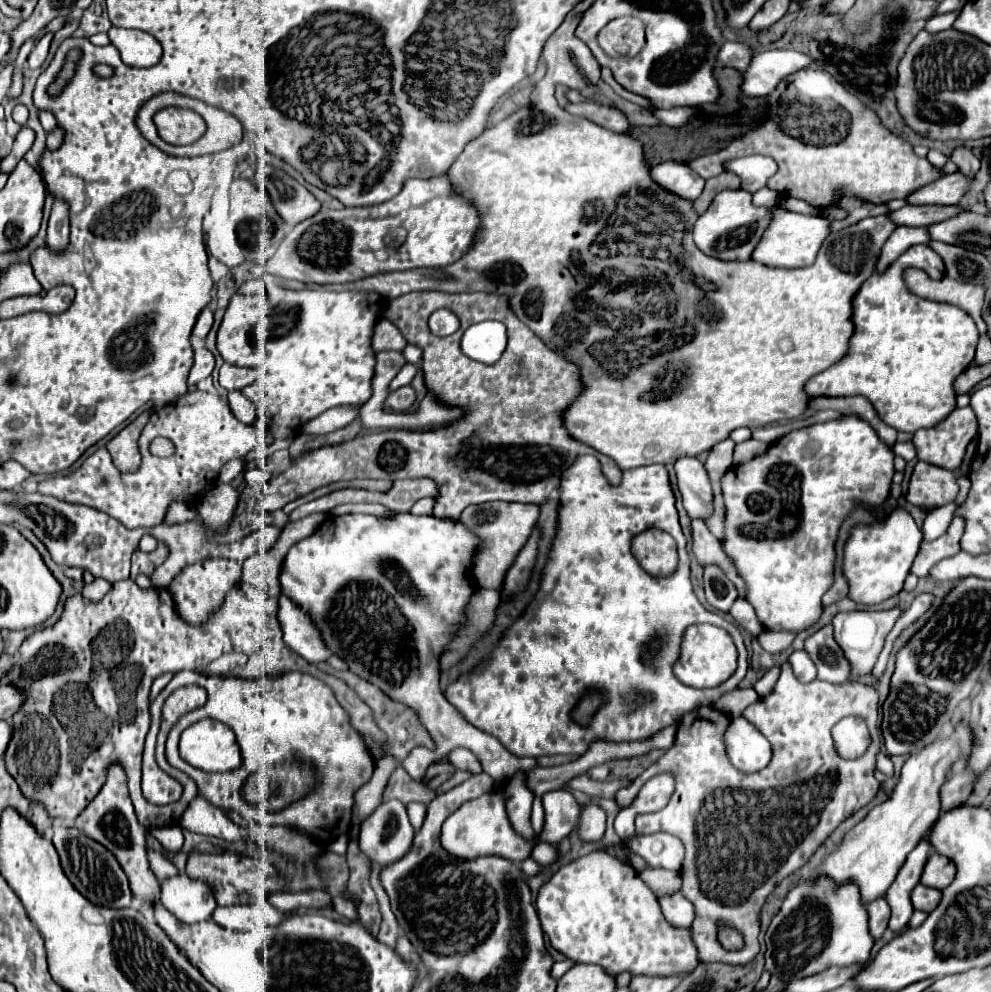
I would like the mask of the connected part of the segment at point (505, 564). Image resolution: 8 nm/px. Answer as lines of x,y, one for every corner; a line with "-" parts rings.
484,502
484,504
472,504
464,508
460,522
466,524
472,532
476,532
484,544
480,546
480,552
476,554
474,564
474,578
480,588
502,588
504,576
512,562
516,560
518,552
528,542
536,522
540,516
540,506
536,504
518,504
518,502

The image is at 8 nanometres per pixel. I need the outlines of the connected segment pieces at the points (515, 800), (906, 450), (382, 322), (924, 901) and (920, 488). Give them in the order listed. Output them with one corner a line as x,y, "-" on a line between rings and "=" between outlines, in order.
518,772
506,784
506,788
508,788
508,818
512,820
512,826
520,832
520,836
534,838
534,832
530,828
532,792
528,792
528,788
524,788
524,780
520,780
520,776
524,776
524,774
=
896,442
896,444
892,446
892,452
894,452
896,456
904,458
906,462
910,462
912,458
916,458
914,448
912,448
912,442
=
381,318
374,326
374,338
372,338
372,346
376,352
382,350
404,350
408,342
404,340
404,336
399,329
386,318
=
918,884
912,890
912,904
916,910
922,910
922,912
932,912
940,904
940,898
942,898
942,892
936,888
928,888
928,886
=
918,462
910,478
906,500
914,506
924,508
938,508
950,504
958,496
958,476
960,472
956,474
928,462

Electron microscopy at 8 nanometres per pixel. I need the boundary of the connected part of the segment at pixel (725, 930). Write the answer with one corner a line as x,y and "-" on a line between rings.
720,924
718,928
718,940
724,946
724,950
740,950
744,946
744,938
736,928
730,928
726,924

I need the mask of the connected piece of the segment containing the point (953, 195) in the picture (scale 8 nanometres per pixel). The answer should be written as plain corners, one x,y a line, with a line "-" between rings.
962,172
946,174
908,196
908,204
958,204
970,190
970,184
972,178
964,176

